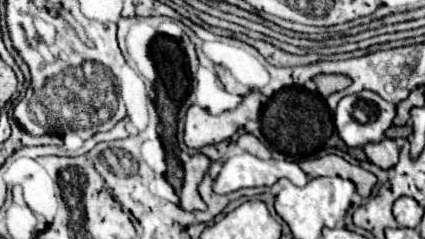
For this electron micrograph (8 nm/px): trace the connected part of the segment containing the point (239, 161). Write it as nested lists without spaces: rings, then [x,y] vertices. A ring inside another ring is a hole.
[[[244,152],[224,162],[222,172],[214,180],[214,192],[230,194],[240,188],[272,186],[280,178],[288,178],[296,186],[304,186],[308,182],[308,176],[296,162],[274,160],[274,158],[260,160]]]

